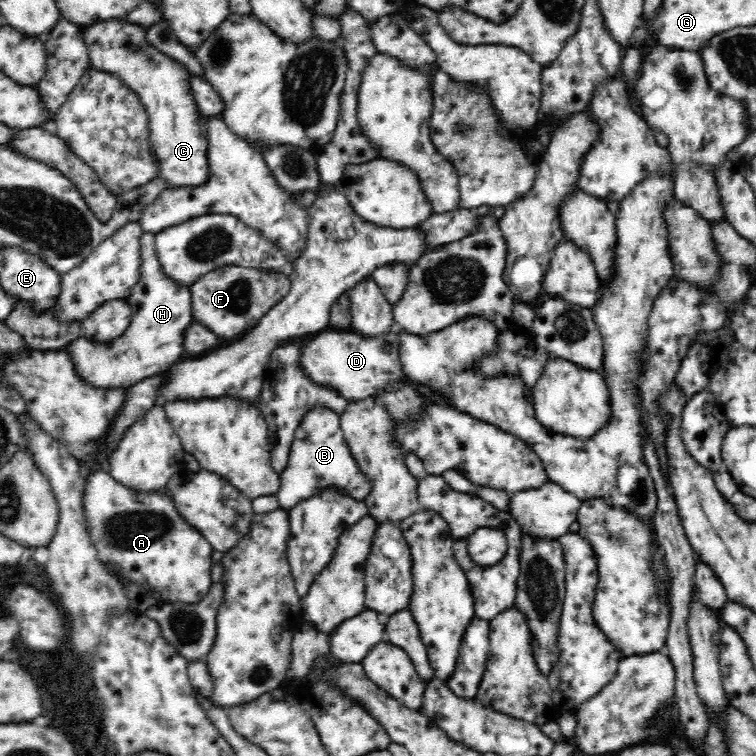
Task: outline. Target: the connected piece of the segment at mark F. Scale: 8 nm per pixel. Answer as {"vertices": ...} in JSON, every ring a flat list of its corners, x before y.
{"vertices":[[224,266,203,274,192,286,190,306,194,306,193,320,211,330,227,343,252,330,260,319,277,306,291,290,287,273,255,270,250,267]]}

